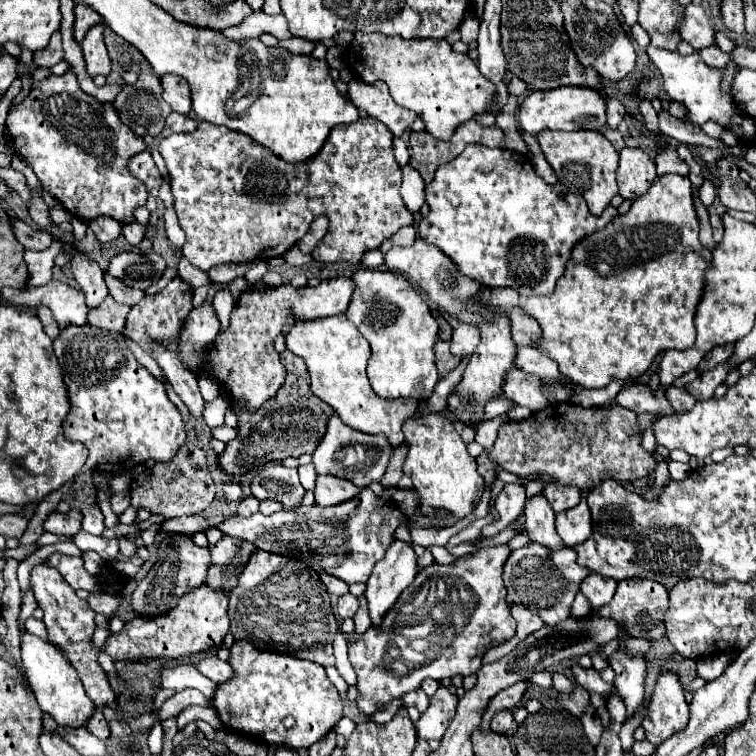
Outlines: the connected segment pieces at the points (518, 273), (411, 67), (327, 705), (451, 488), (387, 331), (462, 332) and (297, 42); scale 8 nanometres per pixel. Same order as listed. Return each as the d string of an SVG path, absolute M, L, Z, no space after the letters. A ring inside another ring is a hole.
M467 146L461 156L445 166L439 166L433 182L425 186L425 200L429 204L429 214L421 218L417 228L423 242L437 246L465 278L489 288L513 288L525 298L549 296L557 278L561 278L565 266L569 264L573 246L619 216L617 208L611 204L601 216L589 214L589 208L579 194L565 190L559 182L555 186L543 182L543 178L535 174L535 168L527 156L513 150L487 146Z
M357 32L355 40L349 46L349 66L351 70L365 82L383 80L389 86L389 92L393 100L413 112L417 112L419 118L425 122L425 130L433 134L437 140L449 140L457 126L475 120L477 114L489 114L491 106L495 104L497 90L493 82L489 82L477 68L477 64L467 54L457 54L451 50L447 40L433 40L433 38L413 38L405 40L399 36L385 36L381 32L365 34Z
M241 640L231 646L227 662L233 666L233 678L217 686L213 706L219 710L223 728L229 732L251 740L259 738L269 746L299 750L325 738L343 718L343 704L323 666L287 654L263 652ZM287 716L295 718L293 728L283 726Z
M435 412L405 420L403 434L409 446L403 474L407 474L413 480L413 488L421 496L423 514L433 516L435 508L445 508L449 516L445 516L441 526L453 526L457 520L469 516L485 488L483 478L477 472L475 458L469 456L465 442L455 430L455 424Z
M361 268L351 274L355 290L345 312L347 320L357 326L363 338L371 344L369 380L381 398L413 398L429 400L439 380L433 346L437 342L437 320L419 290L411 286L401 274Z
M461 322L455 330L453 330L453 338L451 338L451 352L459 358L473 354L473 350L477 348L477 344L481 342L481 334L479 334L479 326L475 324L465 324Z
M295 36L289 38L289 40L281 40L279 46L287 48L293 54L311 54L313 48L315 48L315 44L311 44L309 40L301 40L301 38L295 38Z

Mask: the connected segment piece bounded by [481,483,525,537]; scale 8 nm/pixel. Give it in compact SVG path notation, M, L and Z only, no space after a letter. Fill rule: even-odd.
M516 483L505 484L495 502L499 520L484 527L481 535L493 537L495 534L499 534L505 526L509 526L509 522L513 522L515 518L519 518L523 514L523 506L525 506L525 486Z

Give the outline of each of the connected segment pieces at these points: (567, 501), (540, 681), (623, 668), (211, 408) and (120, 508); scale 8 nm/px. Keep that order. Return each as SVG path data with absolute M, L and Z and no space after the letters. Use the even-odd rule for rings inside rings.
M549 484L543 494L547 496L547 500L551 502L551 508L555 512L561 512L561 510L567 510L567 508L573 508L579 504L581 500L581 490L579 488L573 488L573 486L561 486L561 484Z
M546 670L533 674L530 681L544 689L549 689L553 686L552 674Z
M615 652L609 656L609 664L615 670L615 688L621 694L621 700L627 706L627 714L633 714L643 706L645 700L645 660L629 658L623 652Z
M219 396L217 400L213 402L207 402L205 404L205 422L209 428L217 428L217 426L223 426L225 424L225 412L229 408L229 402Z
M129 490L127 492L119 492L119 494L113 494L111 496L111 504L113 504L113 512L115 514L125 512L131 506L131 502L129 502Z

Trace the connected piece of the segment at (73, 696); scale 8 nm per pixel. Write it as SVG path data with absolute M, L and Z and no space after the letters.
M25 634L21 640L21 658L23 658L23 668L27 674L29 686L41 710L47 712L63 728L85 726L85 722L89 722L89 718L93 716L95 706L93 706L93 700L85 694L85 688L77 678L77 672L73 670L73 666L61 654L57 654L57 650L51 644L31 634Z

